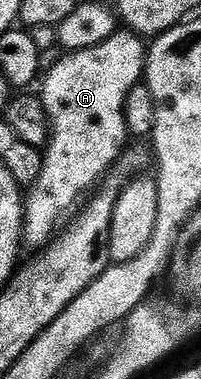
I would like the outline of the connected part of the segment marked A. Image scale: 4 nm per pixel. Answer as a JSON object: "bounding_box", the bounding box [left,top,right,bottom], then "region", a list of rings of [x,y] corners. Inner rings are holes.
{"bounding_box":[24,28,147,248],"region":[[[122,28],[112,36],[108,36],[108,40],[104,40],[92,48],[63,53],[61,55],[63,58],[50,71],[48,71],[49,69],[45,71],[40,82],[40,87],[42,86],[40,97],[42,108],[46,111],[48,141],[42,154],[42,167],[38,173],[38,180],[29,183],[24,194],[25,245],[38,246],[37,248],[49,246],[55,235],[59,233],[63,223],[75,213],[79,203],[95,189],[93,186],[105,176],[106,169],[113,162],[115,165],[119,161],[120,155],[127,145],[127,143],[125,144],[126,138],[128,139],[126,93],[143,81],[147,49],[147,43],[139,35]]]}

